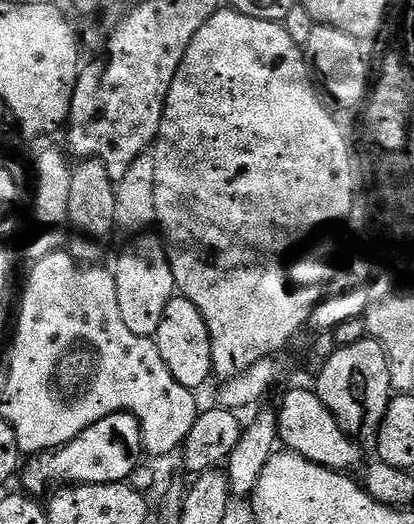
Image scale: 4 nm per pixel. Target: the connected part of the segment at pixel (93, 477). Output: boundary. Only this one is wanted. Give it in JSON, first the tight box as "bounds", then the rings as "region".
{"bounds":[22,414,144,496],"region":[[[111,414],[106,416],[106,420],[98,420],[98,424],[86,428],[65,446],[29,457],[22,466],[25,486],[23,489],[29,495],[41,496],[40,494],[47,495],[61,484],[85,486],[127,482],[143,454],[144,441],[140,431],[140,421],[132,414]]]}

